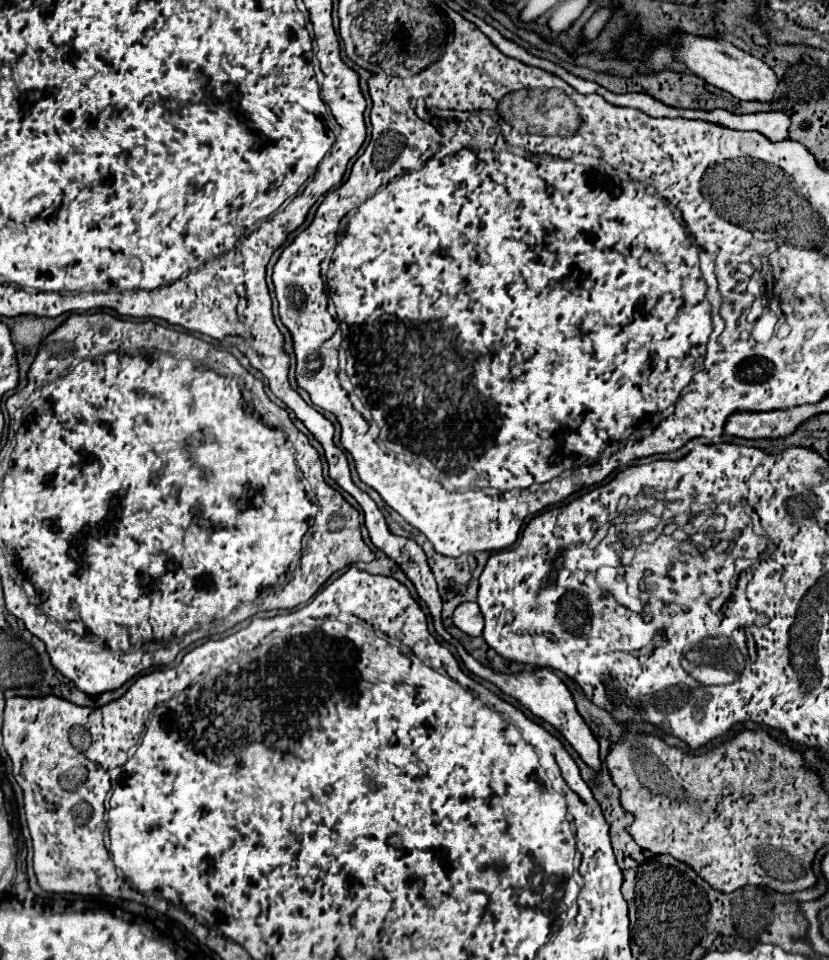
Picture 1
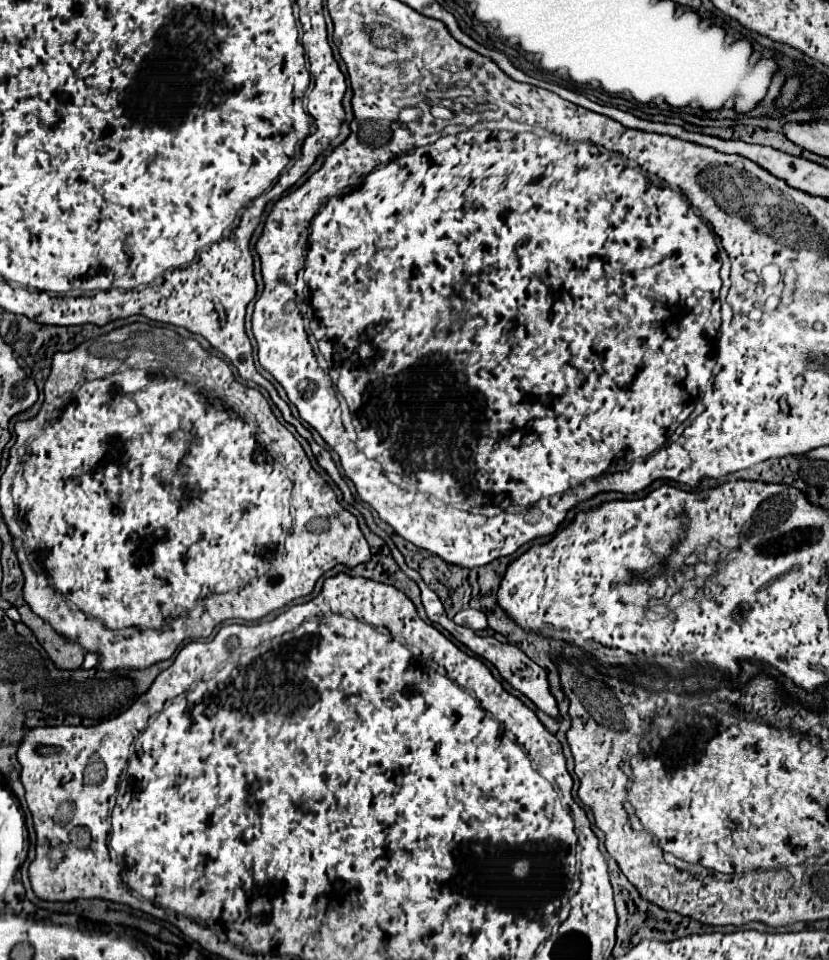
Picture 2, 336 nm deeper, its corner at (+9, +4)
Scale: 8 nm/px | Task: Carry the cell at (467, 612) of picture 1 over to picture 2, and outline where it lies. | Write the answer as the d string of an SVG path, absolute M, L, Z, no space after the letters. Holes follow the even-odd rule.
M463 609L463 611L459 611L459 613L453 617L453 621L455 621L457 625L469 627L469 629L473 629L473 631L481 631L481 629L487 627L487 615L485 615L483 611L479 611L479 609Z

